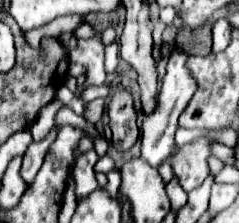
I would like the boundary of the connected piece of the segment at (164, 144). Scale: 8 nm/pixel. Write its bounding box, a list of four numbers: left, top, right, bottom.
[140,50,196,168]

